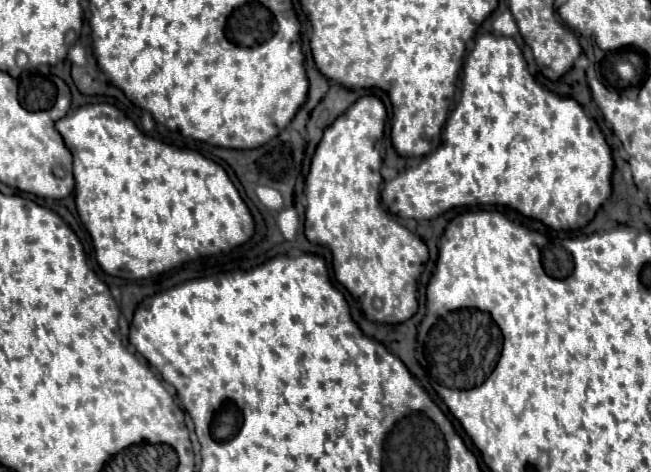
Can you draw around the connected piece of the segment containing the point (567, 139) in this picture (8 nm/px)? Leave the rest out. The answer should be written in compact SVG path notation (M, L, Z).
M485 33L481 37L475 39L475 47L469 51L467 59L465 59L465 67L463 67L463 95L459 105L455 107L455 111L449 115L443 137L441 137L441 145L431 153L425 155L421 159L421 163L417 167L411 167L403 173L399 173L395 179L387 181L383 187L383 203L387 205L387 209L391 213L399 213L405 219L431 219L437 217L441 213L445 213L447 209L453 207L471 207L471 205L507 205L513 207L515 211L519 211L525 217L531 219L539 219L543 221L547 227L551 229L561 229L561 231L573 231L579 227L585 227L597 213L597 209L609 199L611 195L611 175L613 175L613 155L611 155L611 147L605 141L605 135L601 131L601 127L597 125L597 121L589 119L583 111L583 107L569 97L559 97L555 93L551 93L549 89L545 89L527 69L527 61L523 57L521 47L515 43L513 37L503 37L503 35L493 35L493 33Z

